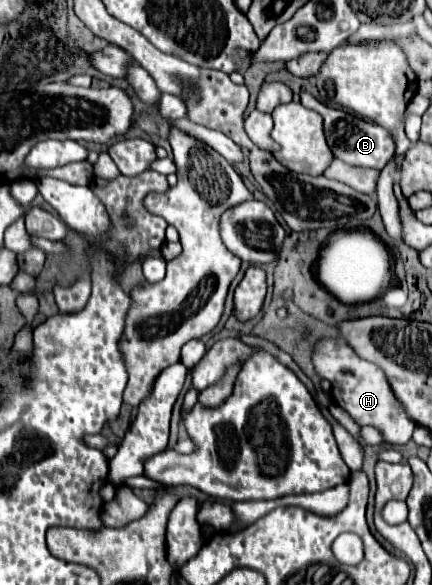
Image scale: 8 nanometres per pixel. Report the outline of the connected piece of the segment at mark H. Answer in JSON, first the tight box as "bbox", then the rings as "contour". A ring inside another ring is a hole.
{"bbox":[314,339,416,445],"contour":[[[342,339],[320,341],[314,353],[314,367],[322,379],[328,379],[332,383],[334,403],[346,409],[356,423],[380,429],[384,441],[390,445],[404,445],[412,439],[416,423],[402,411],[386,381],[386,375],[374,363],[360,359]]]}

